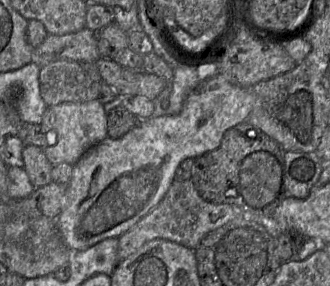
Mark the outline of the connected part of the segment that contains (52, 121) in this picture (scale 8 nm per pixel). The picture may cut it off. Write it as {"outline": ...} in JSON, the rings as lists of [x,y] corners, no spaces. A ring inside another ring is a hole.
{"outline":[[[98,99],[88,102],[67,102],[47,107],[40,123],[46,135],[53,131],[56,143],[42,148],[51,164],[68,163],[76,164],[80,158],[93,146],[107,138],[107,112],[104,104]]]}

